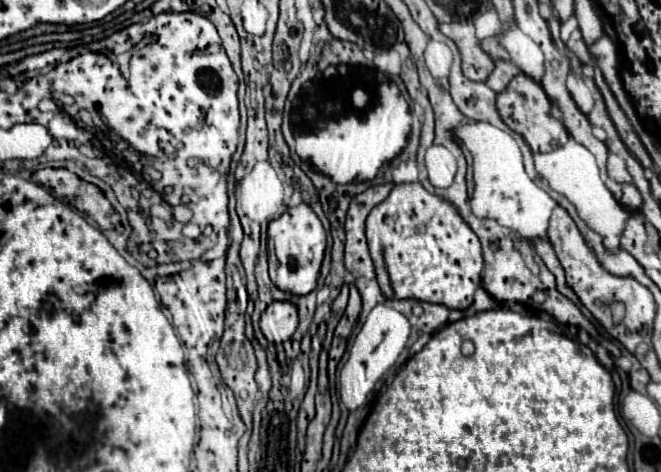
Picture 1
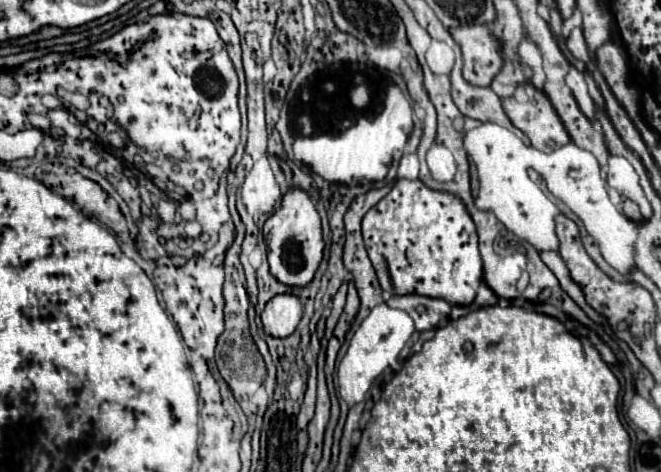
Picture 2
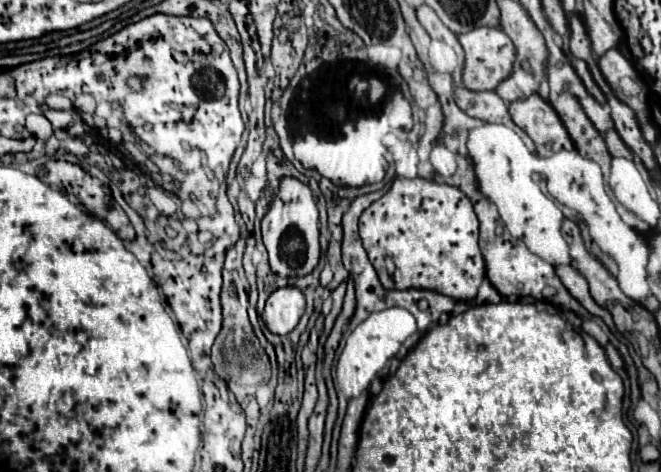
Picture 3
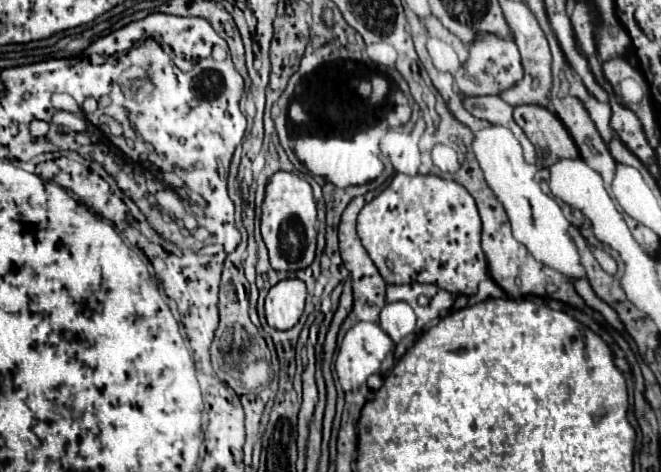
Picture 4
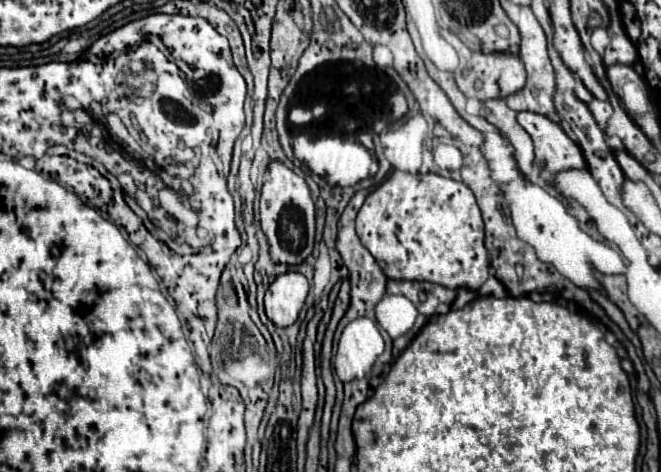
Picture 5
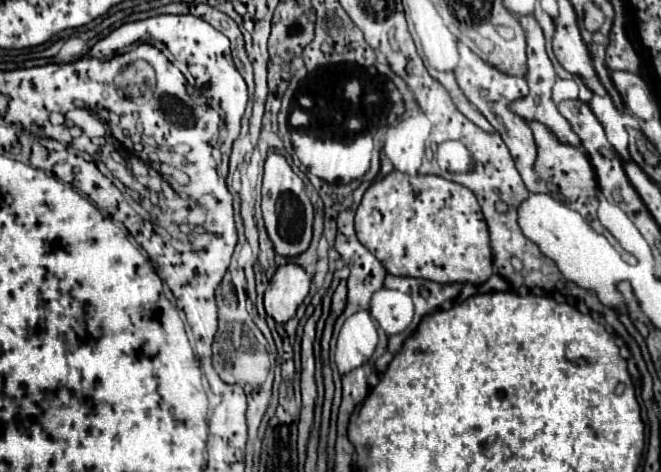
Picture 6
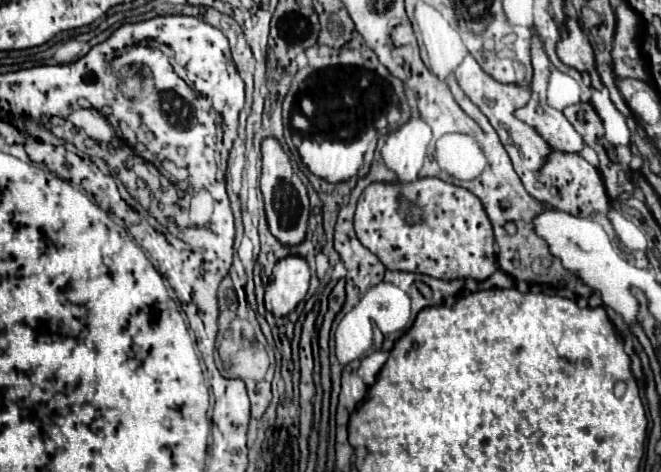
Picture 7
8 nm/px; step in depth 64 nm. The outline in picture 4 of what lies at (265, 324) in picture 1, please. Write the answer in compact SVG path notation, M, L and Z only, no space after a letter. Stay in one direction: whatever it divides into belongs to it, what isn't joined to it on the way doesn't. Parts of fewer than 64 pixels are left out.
M282 280L266 296L266 320L274 330L290 330L304 312L306 284L302 280Z

